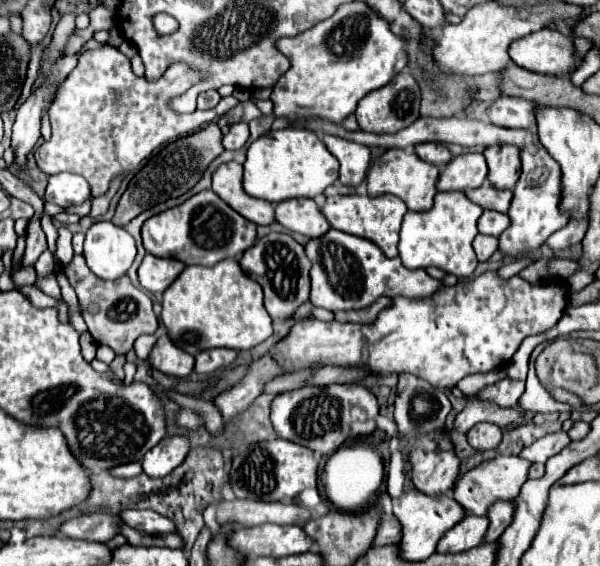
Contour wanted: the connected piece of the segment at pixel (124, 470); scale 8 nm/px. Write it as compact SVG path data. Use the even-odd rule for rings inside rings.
M135 461L135 463L125 463L125 465L119 465L119 467L113 467L111 475L115 475L115 477L135 477L141 471L143 471L141 463Z

